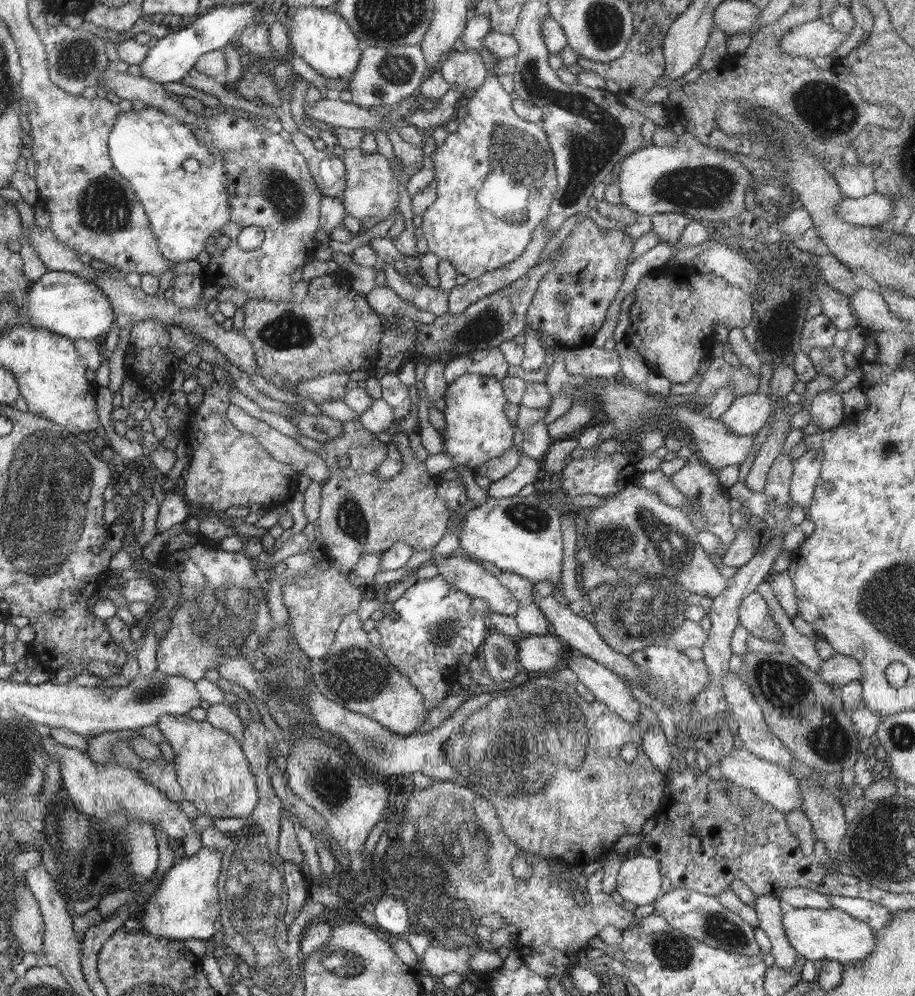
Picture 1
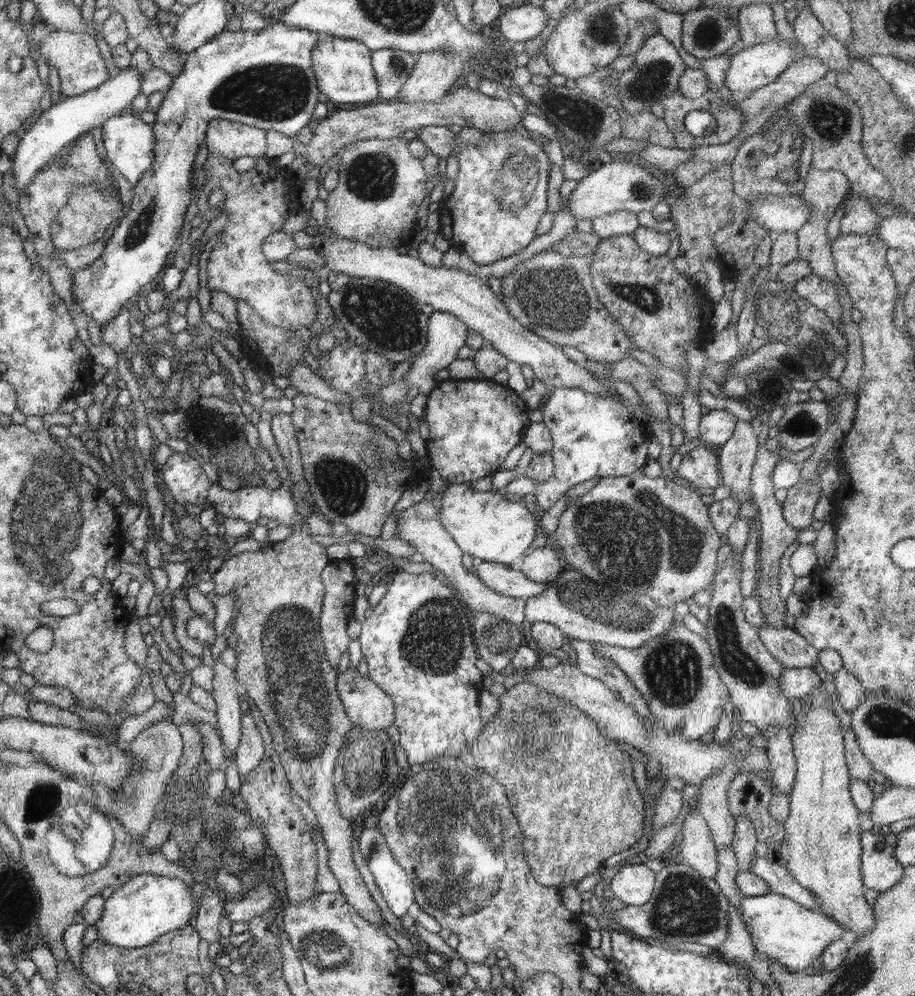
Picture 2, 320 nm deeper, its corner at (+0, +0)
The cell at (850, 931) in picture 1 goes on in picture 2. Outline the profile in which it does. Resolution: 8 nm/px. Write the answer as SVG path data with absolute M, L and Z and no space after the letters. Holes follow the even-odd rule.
M777 893L743 898L739 902L739 912L751 936L756 956L762 960L775 960L792 972L804 972L820 958L827 944L842 939L842 934L846 932L846 928L820 910L806 908Z

